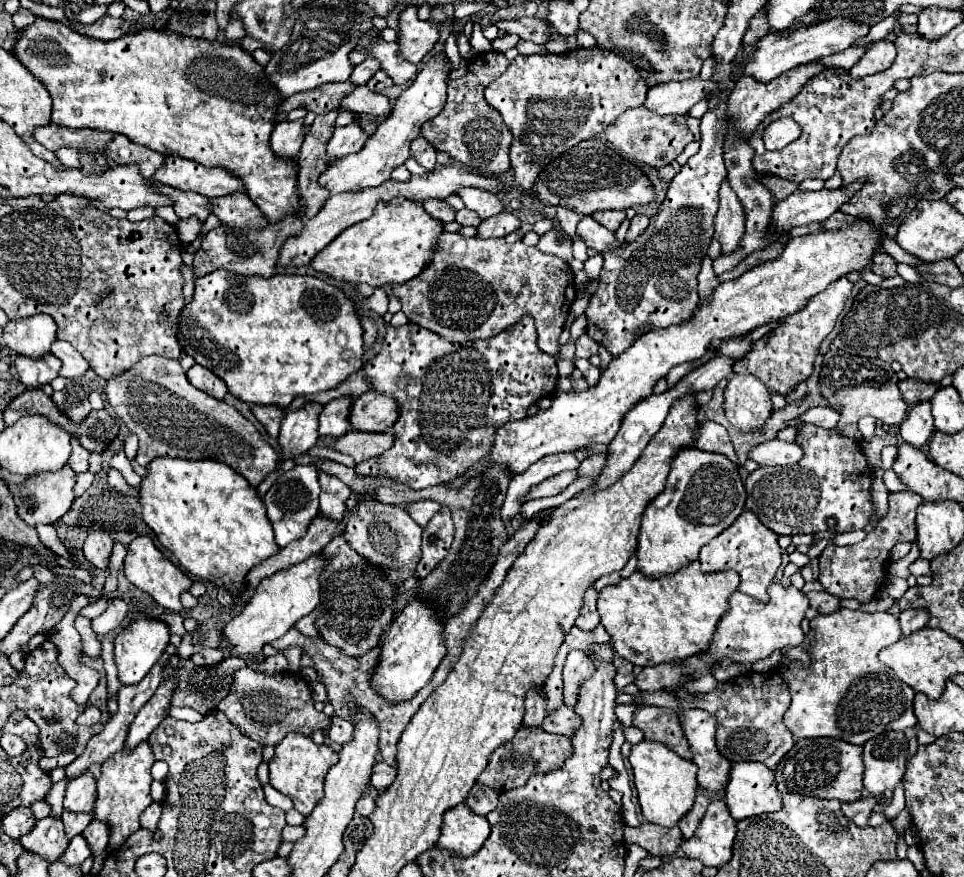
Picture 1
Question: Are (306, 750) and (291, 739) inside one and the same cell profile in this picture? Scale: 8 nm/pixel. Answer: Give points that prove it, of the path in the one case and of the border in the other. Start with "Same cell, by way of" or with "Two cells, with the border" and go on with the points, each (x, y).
Same cell, by way of (300, 742)

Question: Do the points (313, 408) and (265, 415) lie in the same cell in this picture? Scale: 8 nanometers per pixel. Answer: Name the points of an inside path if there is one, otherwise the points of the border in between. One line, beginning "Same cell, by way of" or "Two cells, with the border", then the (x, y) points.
Two cells, with the border (277, 439), (280, 435), (282, 420), (284, 419), (286, 410)

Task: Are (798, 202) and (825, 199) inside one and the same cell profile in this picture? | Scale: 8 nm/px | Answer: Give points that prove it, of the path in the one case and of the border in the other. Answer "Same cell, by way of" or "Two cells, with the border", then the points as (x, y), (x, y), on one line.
Same cell, by way of (810, 203)

